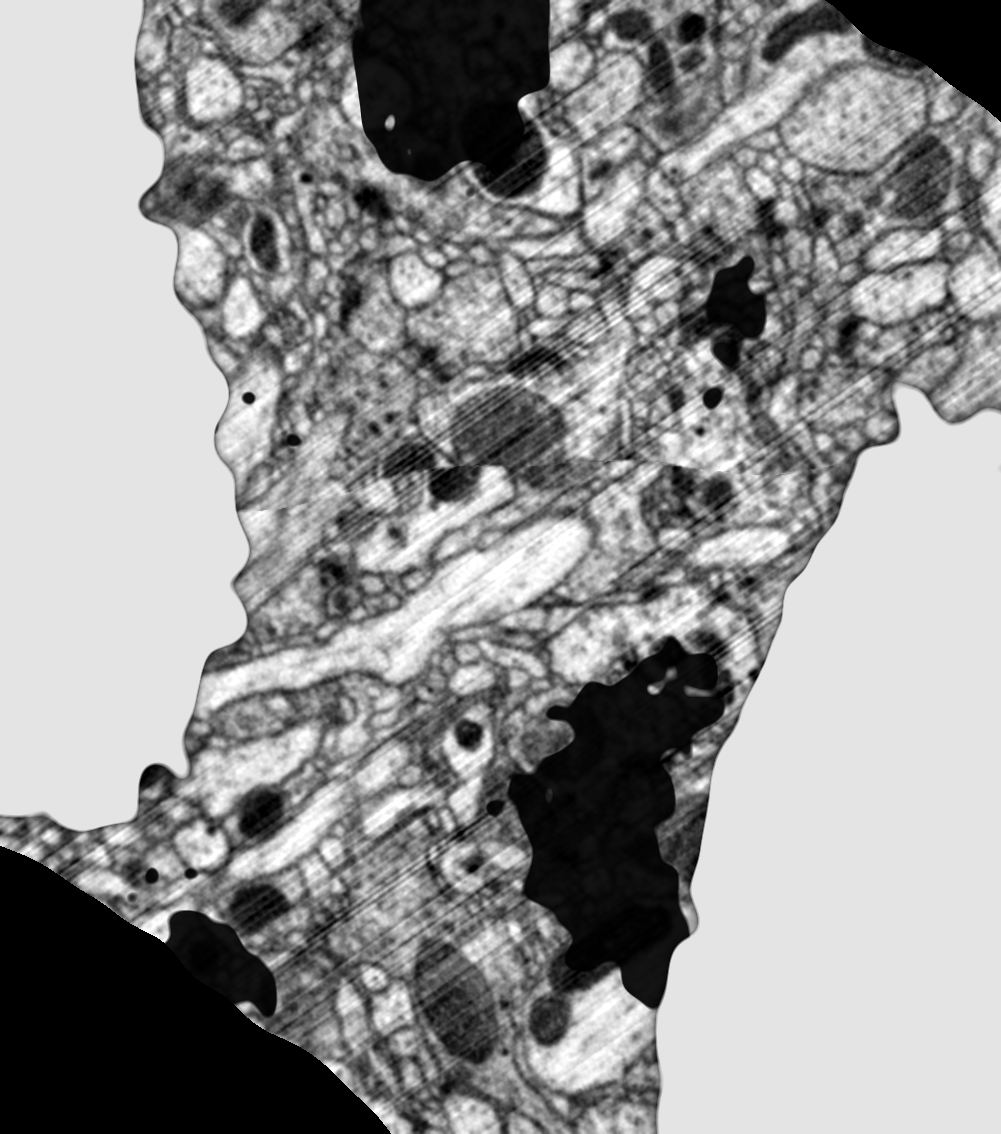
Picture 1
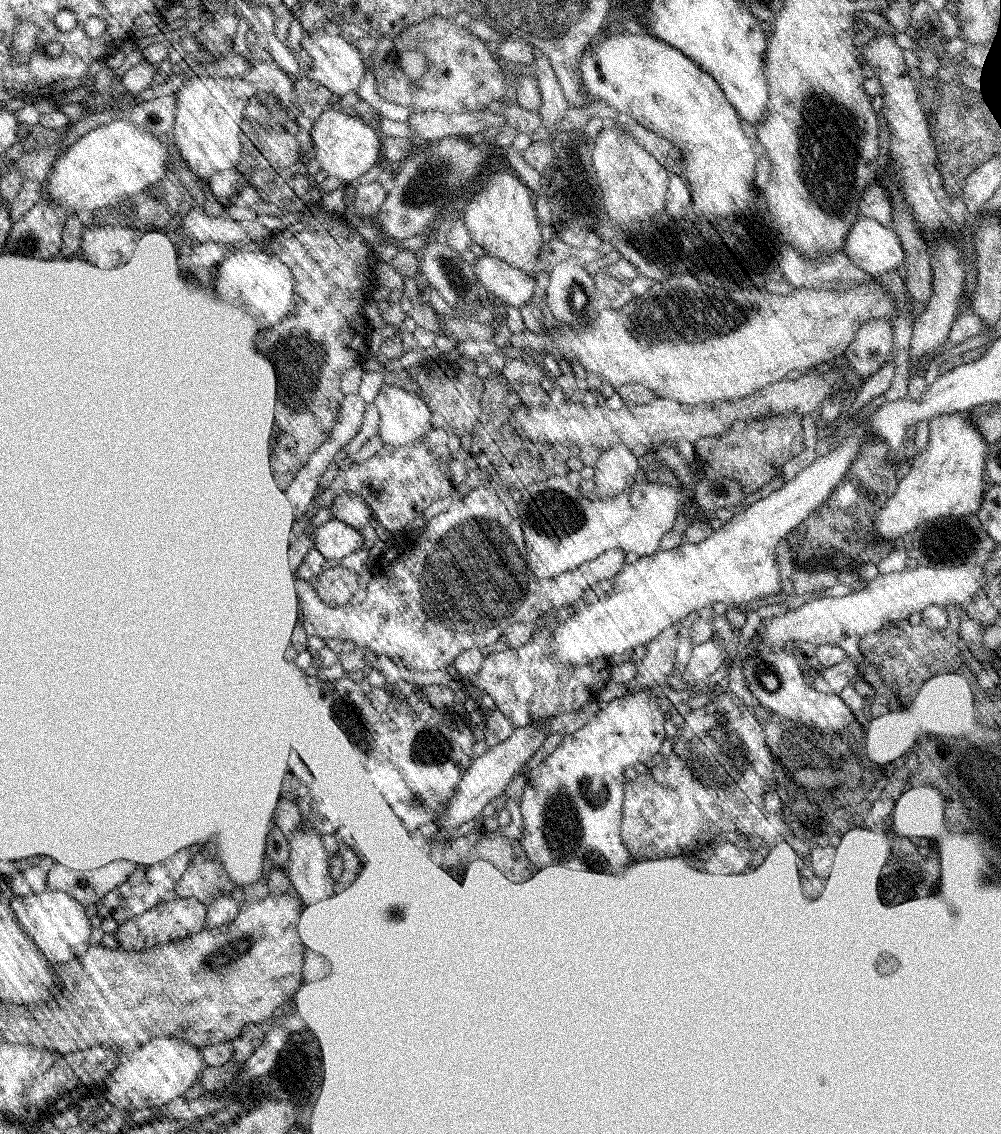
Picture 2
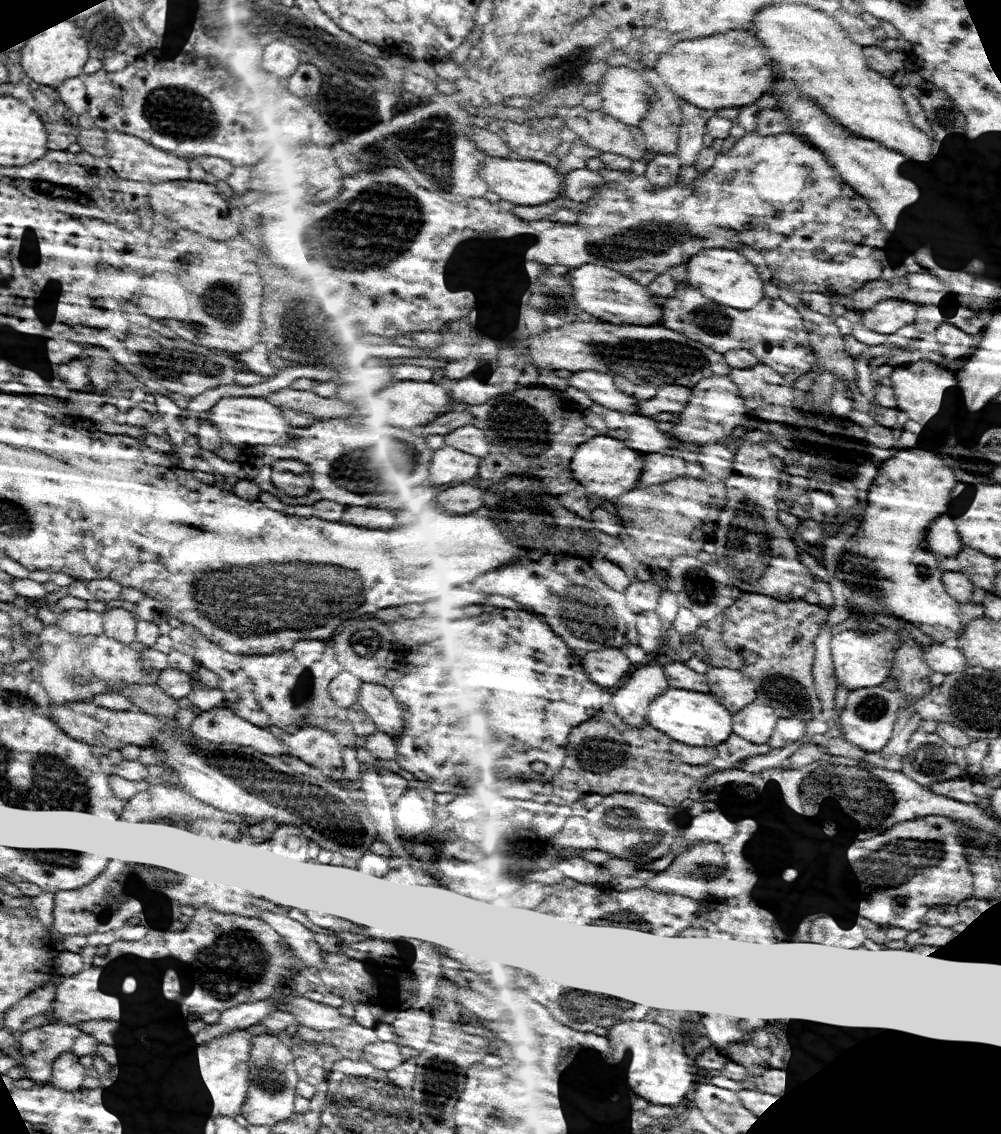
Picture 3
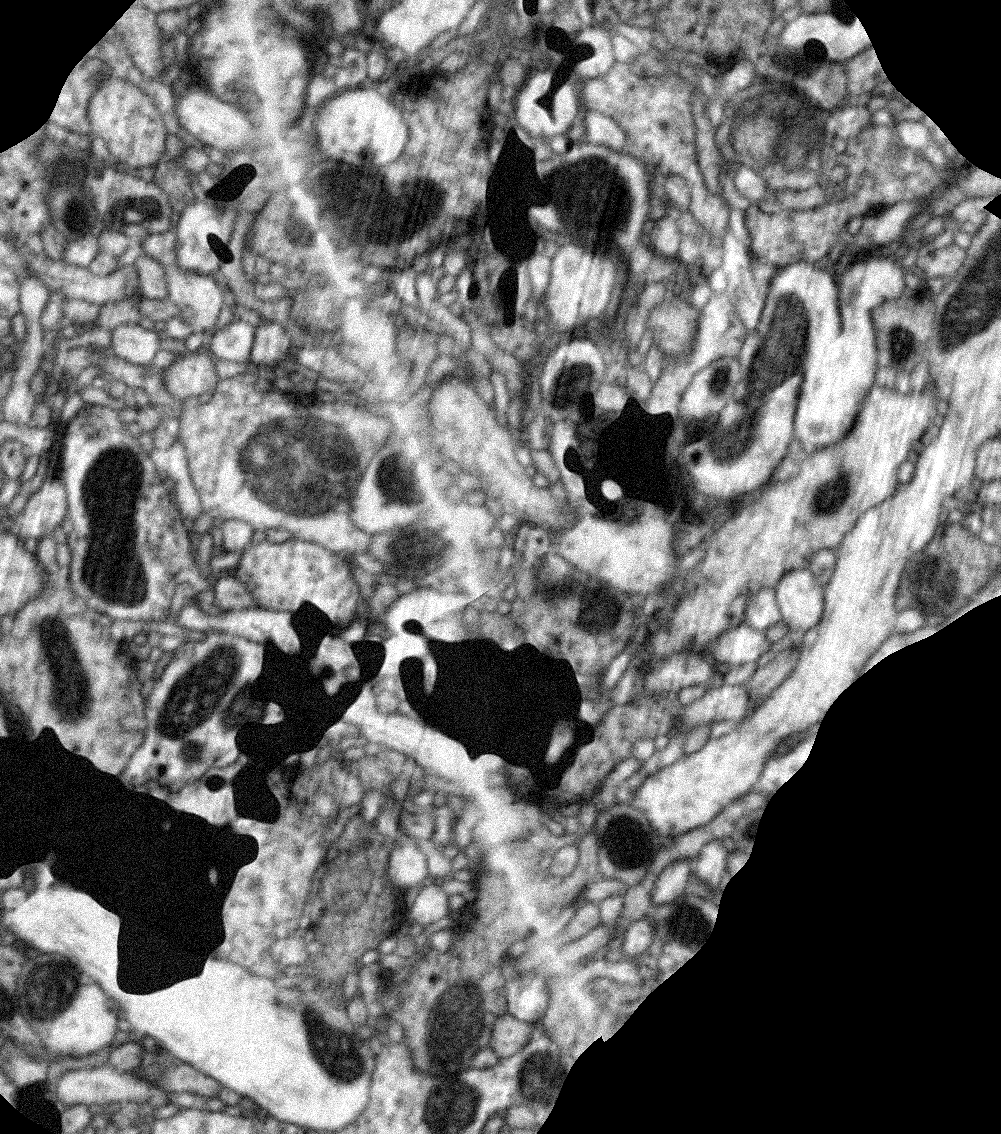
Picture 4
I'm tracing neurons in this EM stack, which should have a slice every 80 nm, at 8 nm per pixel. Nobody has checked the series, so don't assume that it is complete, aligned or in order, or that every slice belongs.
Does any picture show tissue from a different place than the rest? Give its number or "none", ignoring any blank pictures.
3

